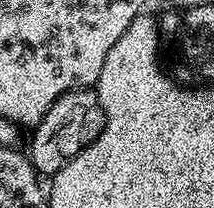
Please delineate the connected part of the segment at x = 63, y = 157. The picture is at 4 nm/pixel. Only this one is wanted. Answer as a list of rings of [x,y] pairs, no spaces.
[[[73,88],[60,94],[60,98],[48,106],[48,114],[44,114],[42,121],[33,129],[34,137],[28,147],[30,165],[39,177],[52,178],[69,160],[76,158],[76,154],[96,142],[105,125],[104,106],[98,104],[98,93],[94,88]]]

